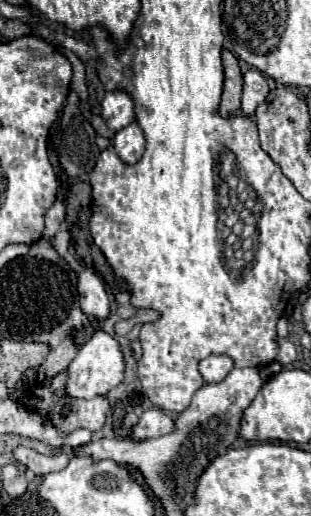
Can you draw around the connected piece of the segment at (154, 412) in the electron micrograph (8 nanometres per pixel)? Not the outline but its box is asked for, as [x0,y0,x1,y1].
[131,408,173,440]

